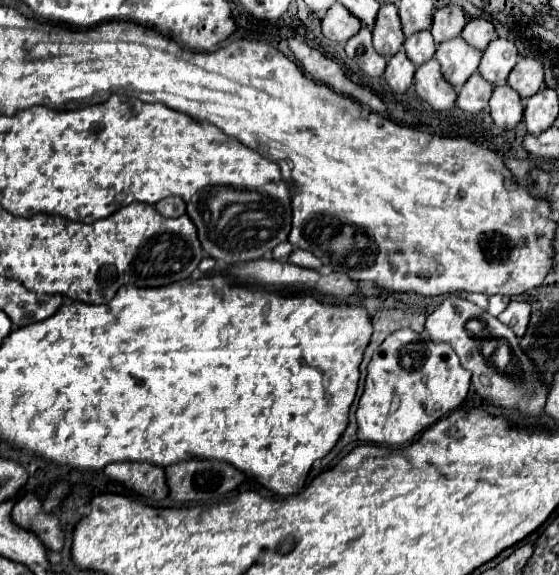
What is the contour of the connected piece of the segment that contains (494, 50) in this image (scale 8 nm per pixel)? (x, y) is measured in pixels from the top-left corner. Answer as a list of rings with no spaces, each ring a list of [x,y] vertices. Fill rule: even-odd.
[[[493,39],[489,47],[485,49],[481,63],[479,63],[479,73],[491,83],[491,85],[505,85],[507,75],[515,67],[519,59],[517,47],[509,39]]]

